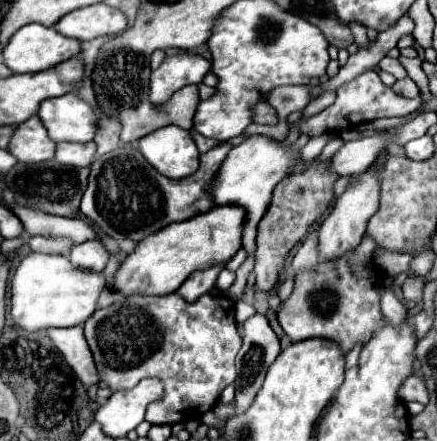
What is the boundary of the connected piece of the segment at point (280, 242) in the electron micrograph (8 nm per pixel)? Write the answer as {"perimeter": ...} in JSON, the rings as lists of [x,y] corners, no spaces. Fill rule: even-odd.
{"perimeter":[[[315,158],[309,164],[309,168],[305,168],[299,174],[291,174],[285,180],[281,180],[281,184],[277,184],[271,206],[265,212],[263,220],[259,222],[259,230],[257,230],[255,276],[257,276],[259,290],[271,292],[277,286],[281,268],[291,248],[307,234],[309,226],[315,224],[325,214],[329,204],[333,202],[333,184],[339,176],[329,166],[331,166],[331,158],[329,160]]]}

